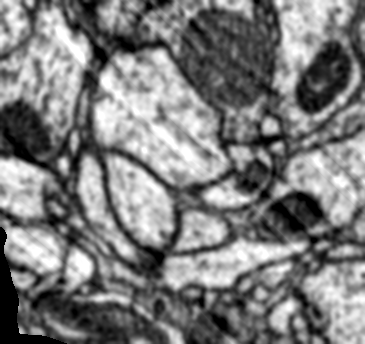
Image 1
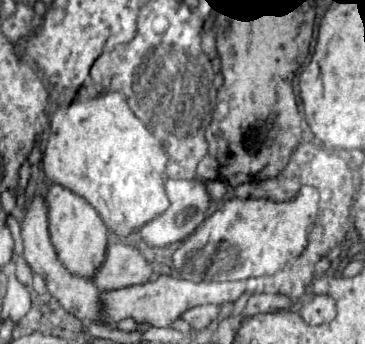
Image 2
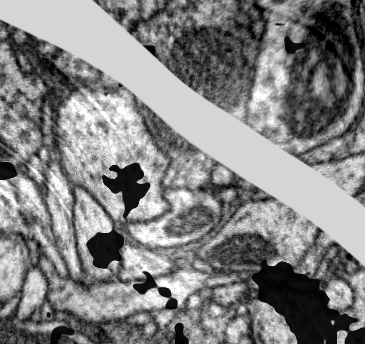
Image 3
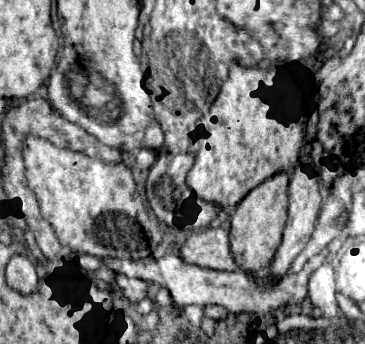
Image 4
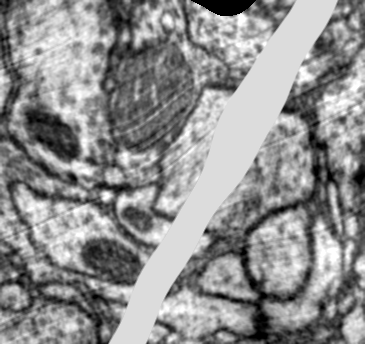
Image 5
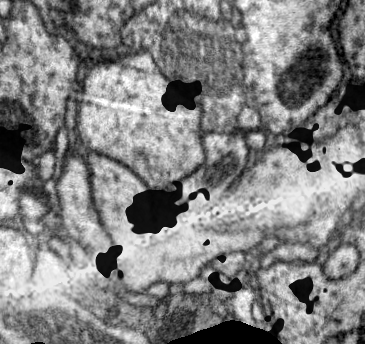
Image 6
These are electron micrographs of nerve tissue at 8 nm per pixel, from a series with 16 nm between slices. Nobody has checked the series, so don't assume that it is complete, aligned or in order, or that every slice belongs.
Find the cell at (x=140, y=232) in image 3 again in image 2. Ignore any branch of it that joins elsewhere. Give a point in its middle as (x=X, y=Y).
(x=187, y=200)

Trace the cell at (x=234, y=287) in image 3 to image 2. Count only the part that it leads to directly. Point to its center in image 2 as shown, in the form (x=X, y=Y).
(x=198, y=318)

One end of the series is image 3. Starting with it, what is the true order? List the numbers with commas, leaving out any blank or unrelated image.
3, 4, 1, 6, 5, 2

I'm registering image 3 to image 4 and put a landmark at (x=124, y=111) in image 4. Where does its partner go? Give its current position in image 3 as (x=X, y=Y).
(x=286, y=116)

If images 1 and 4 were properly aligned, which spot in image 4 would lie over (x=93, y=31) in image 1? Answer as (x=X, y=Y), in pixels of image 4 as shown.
(x=319, y=59)

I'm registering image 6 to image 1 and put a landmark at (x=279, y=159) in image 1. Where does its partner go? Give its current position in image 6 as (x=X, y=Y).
(x=255, y=152)

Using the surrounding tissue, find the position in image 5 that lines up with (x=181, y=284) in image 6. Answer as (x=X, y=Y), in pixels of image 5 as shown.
(x=202, y=339)

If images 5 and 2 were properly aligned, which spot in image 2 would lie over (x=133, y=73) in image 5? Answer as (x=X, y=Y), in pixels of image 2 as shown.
(x=197, y=73)

